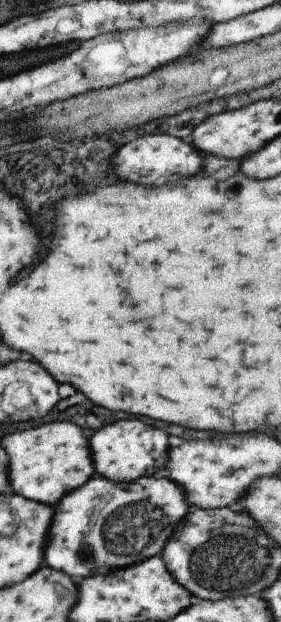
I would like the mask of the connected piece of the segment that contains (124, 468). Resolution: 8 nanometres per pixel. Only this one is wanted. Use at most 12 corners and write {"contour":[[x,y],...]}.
{"contour":[[141,420],[89,434],[95,473],[116,483],[166,466],[169,434]]}

